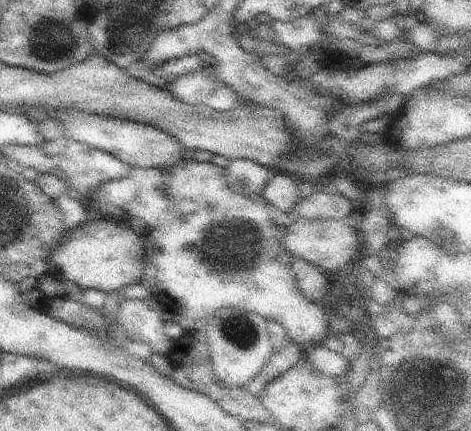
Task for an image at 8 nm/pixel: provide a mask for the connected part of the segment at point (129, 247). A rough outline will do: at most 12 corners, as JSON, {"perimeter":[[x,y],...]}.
{"perimeter":[[125,219],[87,221],[51,254],[84,290],[143,276],[141,237]]}

